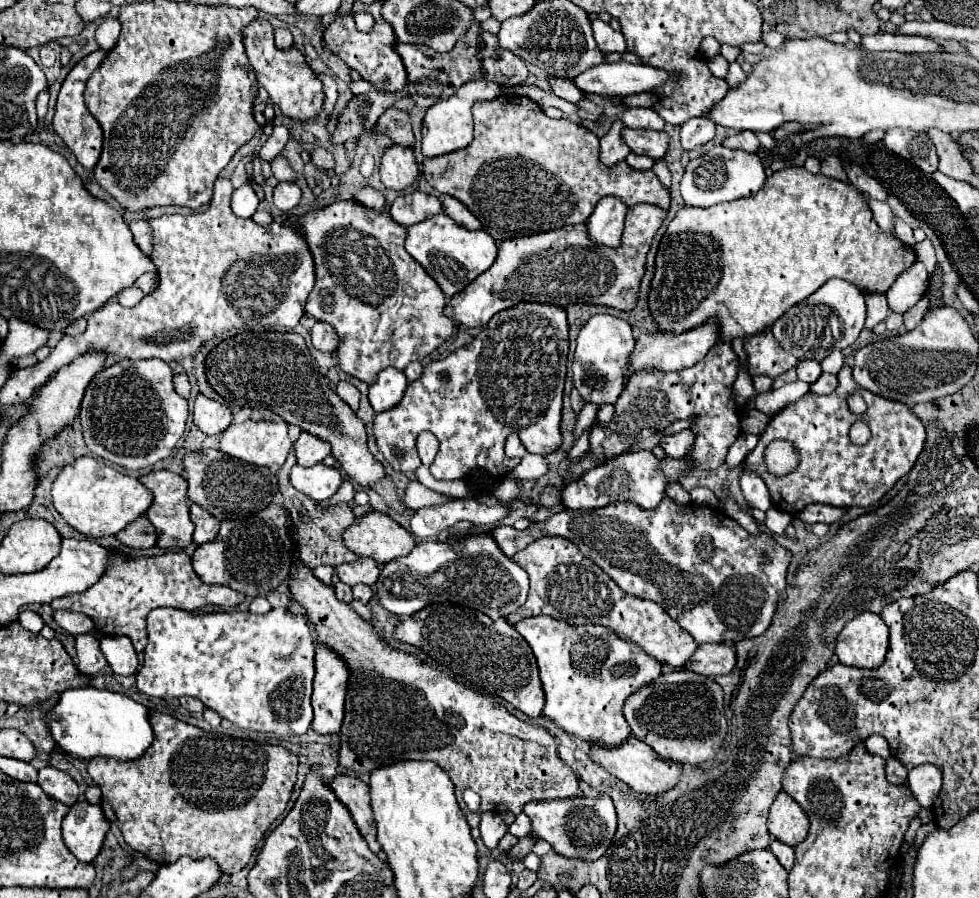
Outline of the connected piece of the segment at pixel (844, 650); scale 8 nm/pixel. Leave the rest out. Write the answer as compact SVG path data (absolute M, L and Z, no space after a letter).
M860 613L844 625L834 653L840 663L858 669L876 669L888 651L888 627L876 613Z

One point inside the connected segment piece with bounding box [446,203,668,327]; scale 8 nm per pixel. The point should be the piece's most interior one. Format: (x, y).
(563, 266)

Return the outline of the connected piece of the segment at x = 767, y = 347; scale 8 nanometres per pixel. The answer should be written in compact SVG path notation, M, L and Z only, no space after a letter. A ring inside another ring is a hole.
M768 327L756 335L744 337L744 351L748 355L748 369L750 369L752 377L768 375L774 379L798 363L794 355L786 353L774 341L774 337L770 337Z

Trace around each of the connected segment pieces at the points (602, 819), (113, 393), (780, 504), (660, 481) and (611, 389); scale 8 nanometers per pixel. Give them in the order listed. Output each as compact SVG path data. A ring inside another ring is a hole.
M608 795L600 799L574 797L570 801L530 801L524 805L524 813L530 817L532 837L544 839L564 857L594 861L602 857L616 833L616 809Z
M120 359L86 387L80 425L86 447L118 467L144 469L168 457L184 433L188 401L174 391L172 369L162 359Z
M848 365L840 369L838 379L840 385L834 393L816 395L808 391L802 399L796 401L796 405L790 405L790 409L784 409L778 413L778 417L772 417L764 433L758 437L756 449L744 461L746 467L756 469L756 473L764 479L774 507L790 515L794 515L794 511L802 511L810 503L826 503L834 507L874 505L902 475L912 469L926 441L922 421L906 405L858 387ZM854 391L858 391L868 405L868 411L862 415L850 413L846 405L846 395ZM858 419L868 423L872 431L872 437L866 445L854 445L848 439L848 429ZM774 439L790 441L800 455L798 467L788 475L776 477L770 471L764 471L762 475L762 469L766 469L764 449Z
M652 451L622 453L622 457L596 465L586 471L578 481L568 483L562 491L562 503L566 509L598 509L614 501L634 501L642 509L654 509L666 495L666 481L678 481L680 473L692 467L688 459L664 457L664 463L666 471L662 471L662 461L658 461Z
M594 315L578 333L576 353L572 361L574 371L574 387L582 395L584 401L602 405L614 405L624 391L624 383L628 377L628 361L634 351L632 329L624 319L614 315Z

